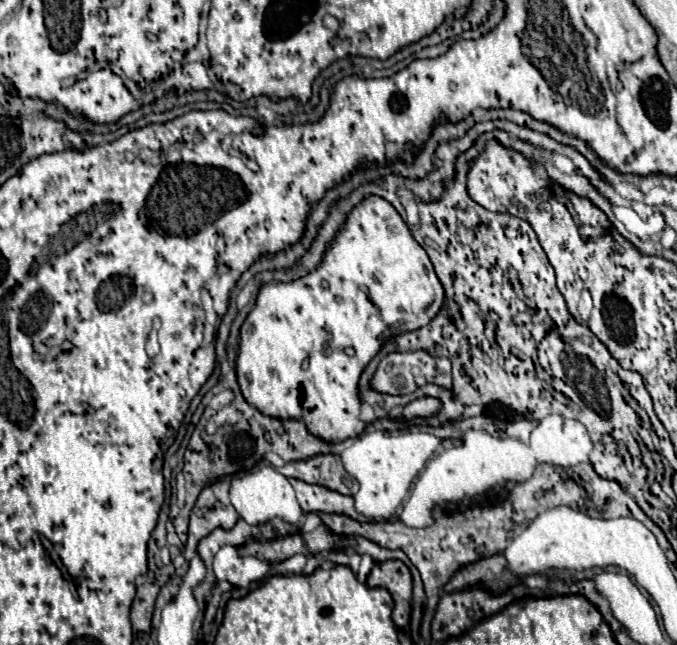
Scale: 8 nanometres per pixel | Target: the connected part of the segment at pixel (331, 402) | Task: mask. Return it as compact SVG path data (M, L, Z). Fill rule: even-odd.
M370 196L366 198L362 204L358 204L346 218L344 228L340 230L340 234L336 236L336 240L330 244L330 248L326 250L326 256L322 258L320 268L316 268L314 272L310 272L308 276L290 282L290 284L280 284L280 282L270 282L264 284L260 288L260 294L256 298L256 306L254 310L248 314L244 326L240 328L240 350L238 350L238 360L236 360L236 374L238 374L238 384L240 390L244 394L244 398L248 400L248 404L254 404L262 414L278 418L278 420L302 420L306 424L306 428L320 440L328 442L328 444L338 444L346 438L356 438L358 434L362 434L362 430L366 428L366 422L360 420L360 390L358 390L358 380L360 374L364 372L364 368L368 366L368 362L380 352L382 344L398 334L404 332L412 332L418 330L422 326L426 326L442 308L444 304L444 288L432 268L432 262L428 258L428 254L424 252L424 248L414 240L410 228L404 224L404 220L400 218L400 214L394 210L394 206L390 202L386 202L384 198L378 196ZM348 348L352 348L352 356L348 356Z

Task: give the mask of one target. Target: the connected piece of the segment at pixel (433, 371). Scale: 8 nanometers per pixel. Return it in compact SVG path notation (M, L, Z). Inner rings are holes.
M394 352L380 362L372 388L386 394L412 394L428 382L452 388L448 358L434 358L428 352Z

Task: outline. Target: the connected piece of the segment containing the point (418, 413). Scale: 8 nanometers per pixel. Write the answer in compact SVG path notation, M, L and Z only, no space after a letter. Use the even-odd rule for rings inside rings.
M424 396L420 400L414 400L410 404L404 406L404 412L400 416L400 420L414 420L414 418L430 418L436 416L440 410L440 400L438 398L430 398Z

